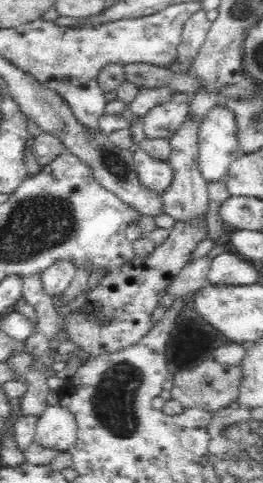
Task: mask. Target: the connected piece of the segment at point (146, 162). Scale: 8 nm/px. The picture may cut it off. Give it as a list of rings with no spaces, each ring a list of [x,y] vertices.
[[[141,148],[132,152],[134,164],[138,173],[139,181],[150,190],[160,196],[169,190],[173,182],[173,167],[168,161],[154,160],[148,156]]]

